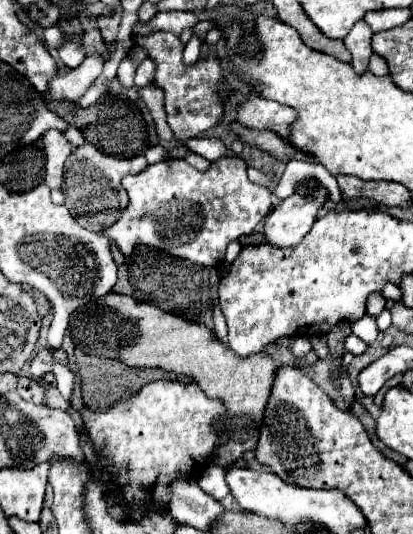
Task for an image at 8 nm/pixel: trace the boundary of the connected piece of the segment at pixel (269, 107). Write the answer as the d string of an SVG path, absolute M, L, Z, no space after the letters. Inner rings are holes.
M251 97L239 107L239 123L253 129L265 129L277 133L281 139L289 139L291 127L297 119L297 113L291 107L285 107L277 101L263 97Z

